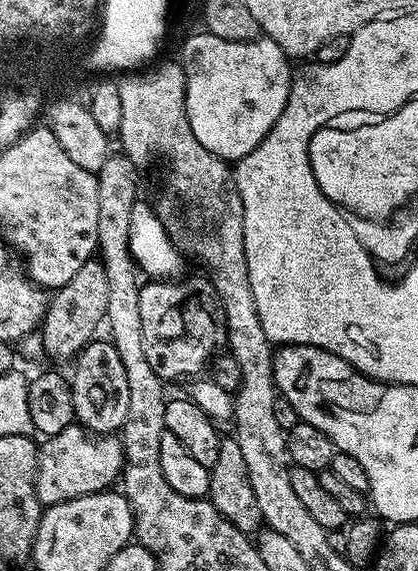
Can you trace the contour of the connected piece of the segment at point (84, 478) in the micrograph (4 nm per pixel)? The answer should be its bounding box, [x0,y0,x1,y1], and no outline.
[33,422,125,506]

